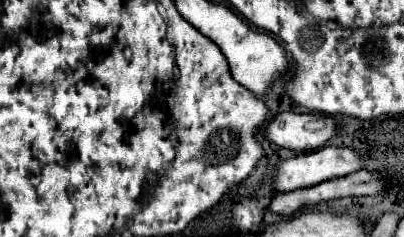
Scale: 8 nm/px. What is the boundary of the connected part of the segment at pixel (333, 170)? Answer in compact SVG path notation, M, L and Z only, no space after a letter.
M329 145L319 151L303 153L283 161L275 177L275 189L293 191L303 187L313 187L323 181L345 177L359 169L363 169L363 161L357 151L349 147Z

